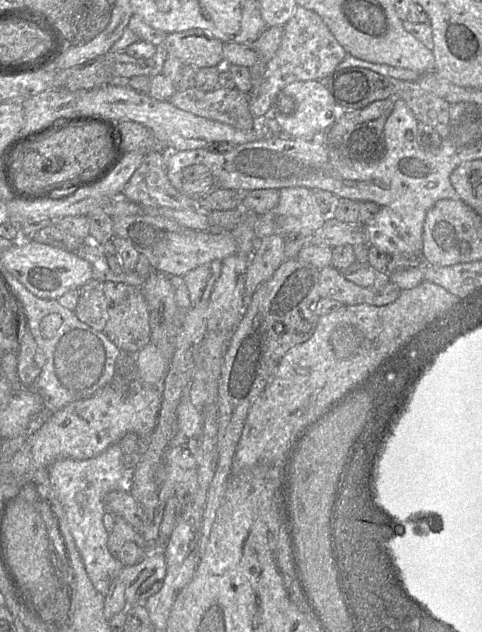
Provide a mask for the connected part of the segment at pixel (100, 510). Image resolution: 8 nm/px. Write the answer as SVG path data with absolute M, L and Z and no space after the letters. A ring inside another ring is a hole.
M118 443L110 445L99 455L88 459L63 458L53 462L48 468L49 485L53 495L61 503L70 532L82 557L85 571L95 589L105 595L116 576L125 567L108 549L108 536L103 525L105 507L103 497L117 489L117 484L125 469L124 454Z

